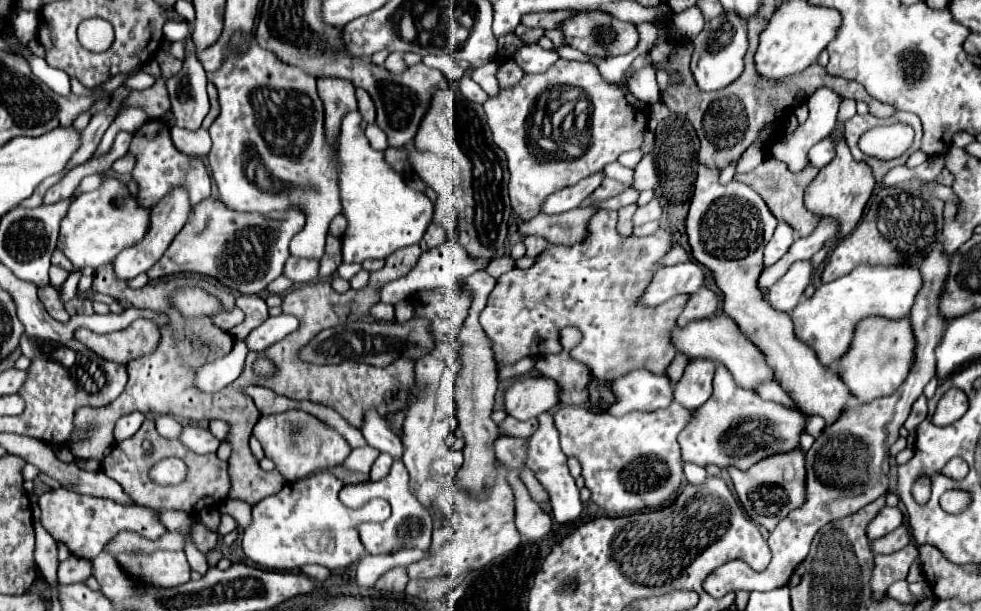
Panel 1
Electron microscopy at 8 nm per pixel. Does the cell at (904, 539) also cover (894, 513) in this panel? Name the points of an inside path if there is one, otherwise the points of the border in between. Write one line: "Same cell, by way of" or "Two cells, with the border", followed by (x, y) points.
Two cells, with the border (871, 542), (895, 531), (905, 523)

